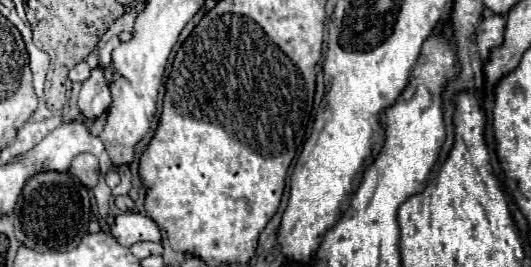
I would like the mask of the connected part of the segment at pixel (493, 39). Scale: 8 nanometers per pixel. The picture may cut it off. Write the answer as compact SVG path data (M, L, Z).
M488 16L482 20L482 24L478 26L476 32L476 46L478 46L478 54L480 60L486 64L490 58L490 52L494 48L498 48L502 44L502 36L504 36L504 16Z

